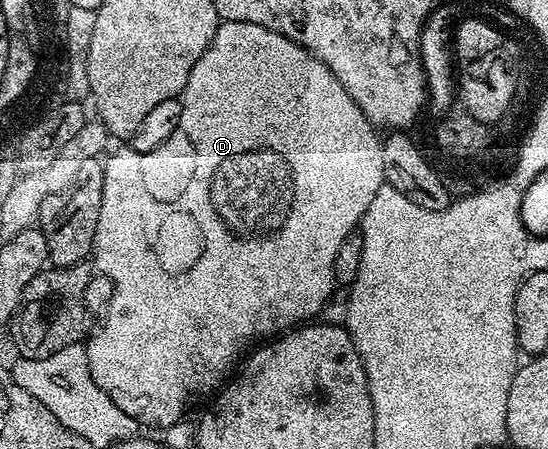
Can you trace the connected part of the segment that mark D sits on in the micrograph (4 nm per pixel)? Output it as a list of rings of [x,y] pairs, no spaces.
[[[222,21],[212,39],[212,43],[206,48],[204,55],[200,55],[196,67],[192,67],[192,71],[188,75],[186,88],[180,94],[181,101],[182,110],[178,113],[178,126],[167,135],[166,141],[160,142],[155,149],[150,149],[147,153],[137,153],[134,149],[118,149],[114,154],[111,152],[105,158],[104,195],[100,203],[100,223],[96,223],[92,265],[97,272],[99,269],[114,284],[114,294],[110,297],[110,306],[106,309],[106,318],[103,319],[102,326],[95,333],[93,330],[85,342],[88,367],[92,371],[92,379],[96,379],[96,383],[113,399],[116,407],[120,407],[120,411],[124,411],[135,423],[139,426],[151,425],[158,431],[165,431],[170,425],[183,420],[187,416],[186,404],[189,403],[190,397],[198,397],[201,393],[211,392],[210,394],[213,394],[227,380],[226,372],[230,368],[233,370],[259,343],[301,326],[303,323],[313,322],[321,314],[326,301],[336,288],[334,279],[336,251],[340,251],[340,243],[344,243],[344,239],[351,236],[359,228],[364,211],[368,211],[368,203],[372,203],[372,199],[376,199],[376,191],[380,191],[380,187],[386,180],[382,141],[380,137],[374,134],[377,133],[375,126],[371,125],[369,119],[364,115],[364,111],[360,111],[360,107],[356,107],[352,95],[348,95],[348,91],[344,91],[344,87],[338,82],[336,75],[332,75],[332,71],[328,71],[328,67],[323,61],[316,59],[304,47],[292,43],[292,39],[288,39],[276,31],[268,31],[268,27],[260,27],[256,23],[244,23],[243,21]]]

